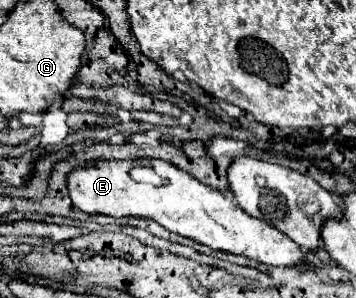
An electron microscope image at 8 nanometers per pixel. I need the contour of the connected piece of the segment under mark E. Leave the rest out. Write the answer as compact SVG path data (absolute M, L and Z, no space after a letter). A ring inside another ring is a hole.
M165 160L89 162L69 174L69 196L73 204L87 214L149 218L211 250L241 254L261 264L293 268L305 262L305 252L275 226L249 216L231 196L207 184L199 184L199 180Z

